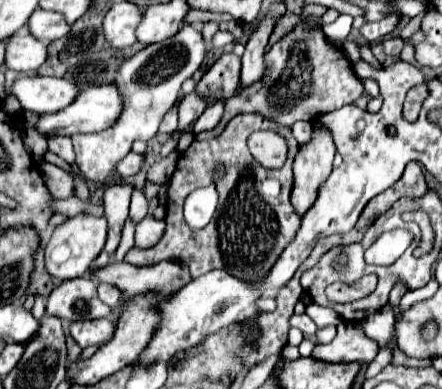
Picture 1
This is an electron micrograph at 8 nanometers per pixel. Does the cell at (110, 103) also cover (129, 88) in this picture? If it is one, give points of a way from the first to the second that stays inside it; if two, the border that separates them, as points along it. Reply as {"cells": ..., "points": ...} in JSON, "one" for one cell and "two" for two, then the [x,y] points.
{"cells":"two","points":[[70,137],[76,134],[100,133],[115,124],[123,110],[122,95],[119,93],[118,86],[115,85],[115,77]]}

